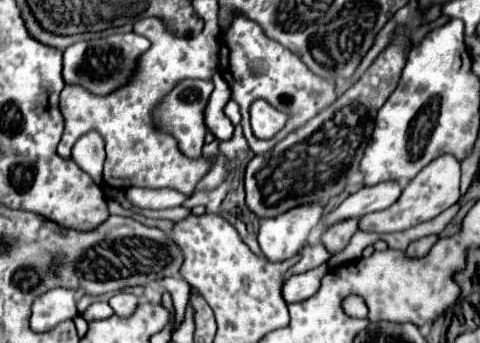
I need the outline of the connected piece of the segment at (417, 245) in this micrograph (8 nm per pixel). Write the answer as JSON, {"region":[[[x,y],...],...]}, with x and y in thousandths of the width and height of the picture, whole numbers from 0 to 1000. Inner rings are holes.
{"region":[[[888,688],[879,700],[867,700],[858,706],[850,723],[846,723],[846,746],[850,752],[879,752],[892,741],[892,729],[900,723],[900,711],[908,706],[908,688]]]}

